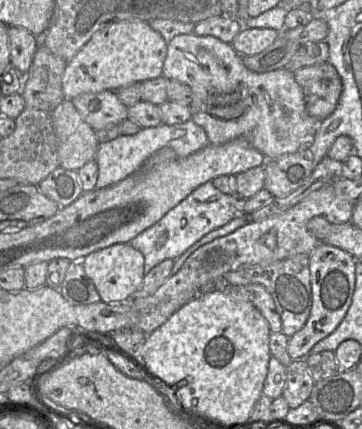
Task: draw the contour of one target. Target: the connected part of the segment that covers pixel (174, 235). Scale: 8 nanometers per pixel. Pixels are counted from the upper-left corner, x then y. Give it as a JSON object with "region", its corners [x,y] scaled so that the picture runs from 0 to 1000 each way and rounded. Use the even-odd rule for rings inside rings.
{"region":[[[572,422],[356,566],[395,592],[403,639],[459,604],[483,606],[564,548],[627,522],[652,499],[635,476],[635,455],[602,443],[586,422]]]}

